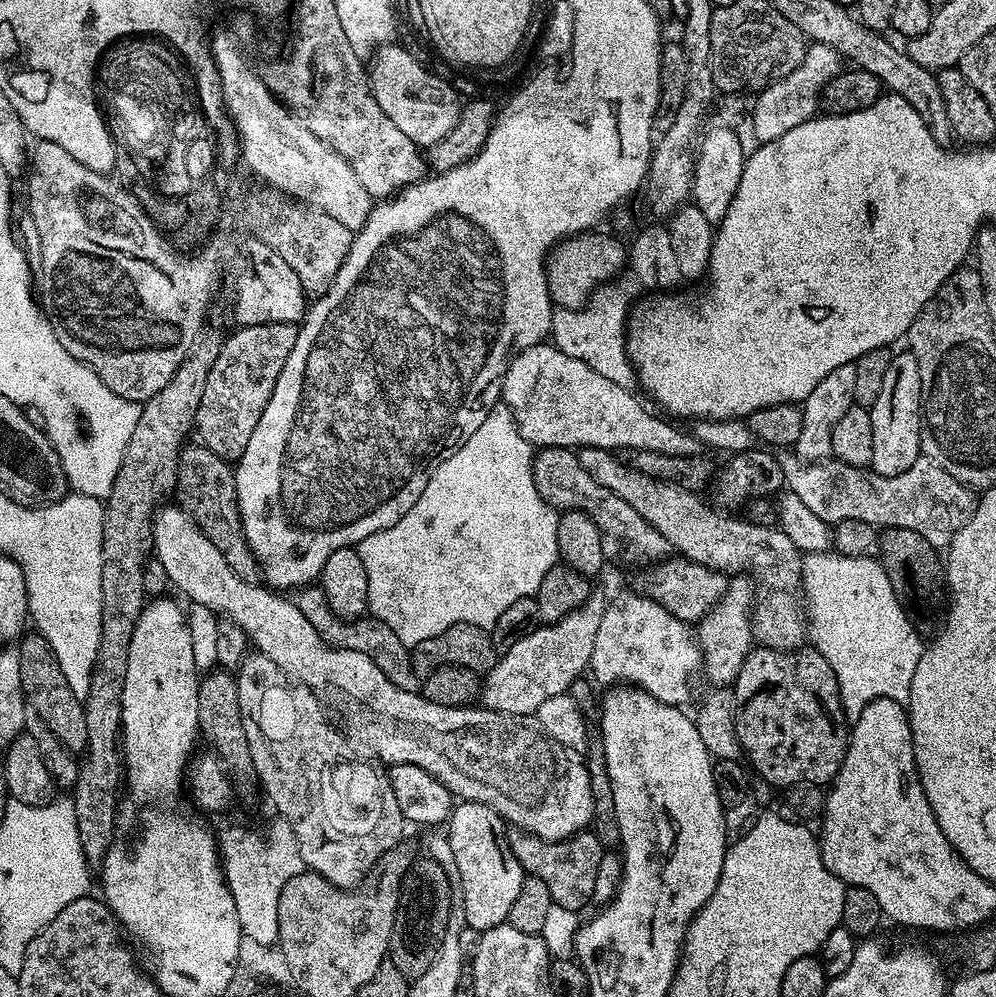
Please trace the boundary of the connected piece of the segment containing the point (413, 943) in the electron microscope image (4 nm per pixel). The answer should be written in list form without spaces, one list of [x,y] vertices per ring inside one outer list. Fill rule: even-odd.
[[[427,858],[413,859],[408,873],[404,876],[400,900],[396,904],[394,930],[390,934],[390,946],[387,959],[409,981],[416,980],[426,970],[430,970],[430,962],[438,958],[438,950],[444,941],[450,918],[450,906],[454,903],[454,896],[448,893],[450,881],[442,866],[438,862]]]

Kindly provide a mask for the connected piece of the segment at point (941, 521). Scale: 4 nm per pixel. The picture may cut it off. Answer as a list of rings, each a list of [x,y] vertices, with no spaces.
[[[784,451],[788,452],[779,453],[778,459],[782,466],[787,491],[802,498],[803,504],[830,526],[853,520],[866,522],[880,530],[905,528],[922,534],[926,542],[930,542],[938,550],[944,550],[954,538],[954,534],[958,534],[958,530],[962,530],[964,523],[972,517],[978,503],[977,497],[966,485],[958,482],[958,478],[954,478],[942,466],[938,466],[927,458],[916,460],[914,466],[910,466],[910,470],[902,470],[902,474],[880,476],[868,468],[855,468],[835,458],[829,458],[823,462],[805,462],[796,455],[795,451]]]

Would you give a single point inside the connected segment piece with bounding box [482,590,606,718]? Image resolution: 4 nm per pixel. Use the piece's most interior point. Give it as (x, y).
(546, 662)

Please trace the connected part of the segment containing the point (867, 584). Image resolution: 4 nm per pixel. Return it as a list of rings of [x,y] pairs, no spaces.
[[[809,552],[803,557],[800,570],[802,600],[808,603],[806,619],[810,640],[815,651],[821,652],[830,662],[838,678],[840,701],[845,717],[855,718],[879,696],[907,701],[910,682],[914,682],[914,670],[918,670],[918,658],[924,653],[925,641],[916,630],[904,605],[897,596],[890,578],[879,559],[871,556],[841,556],[832,552]]]

